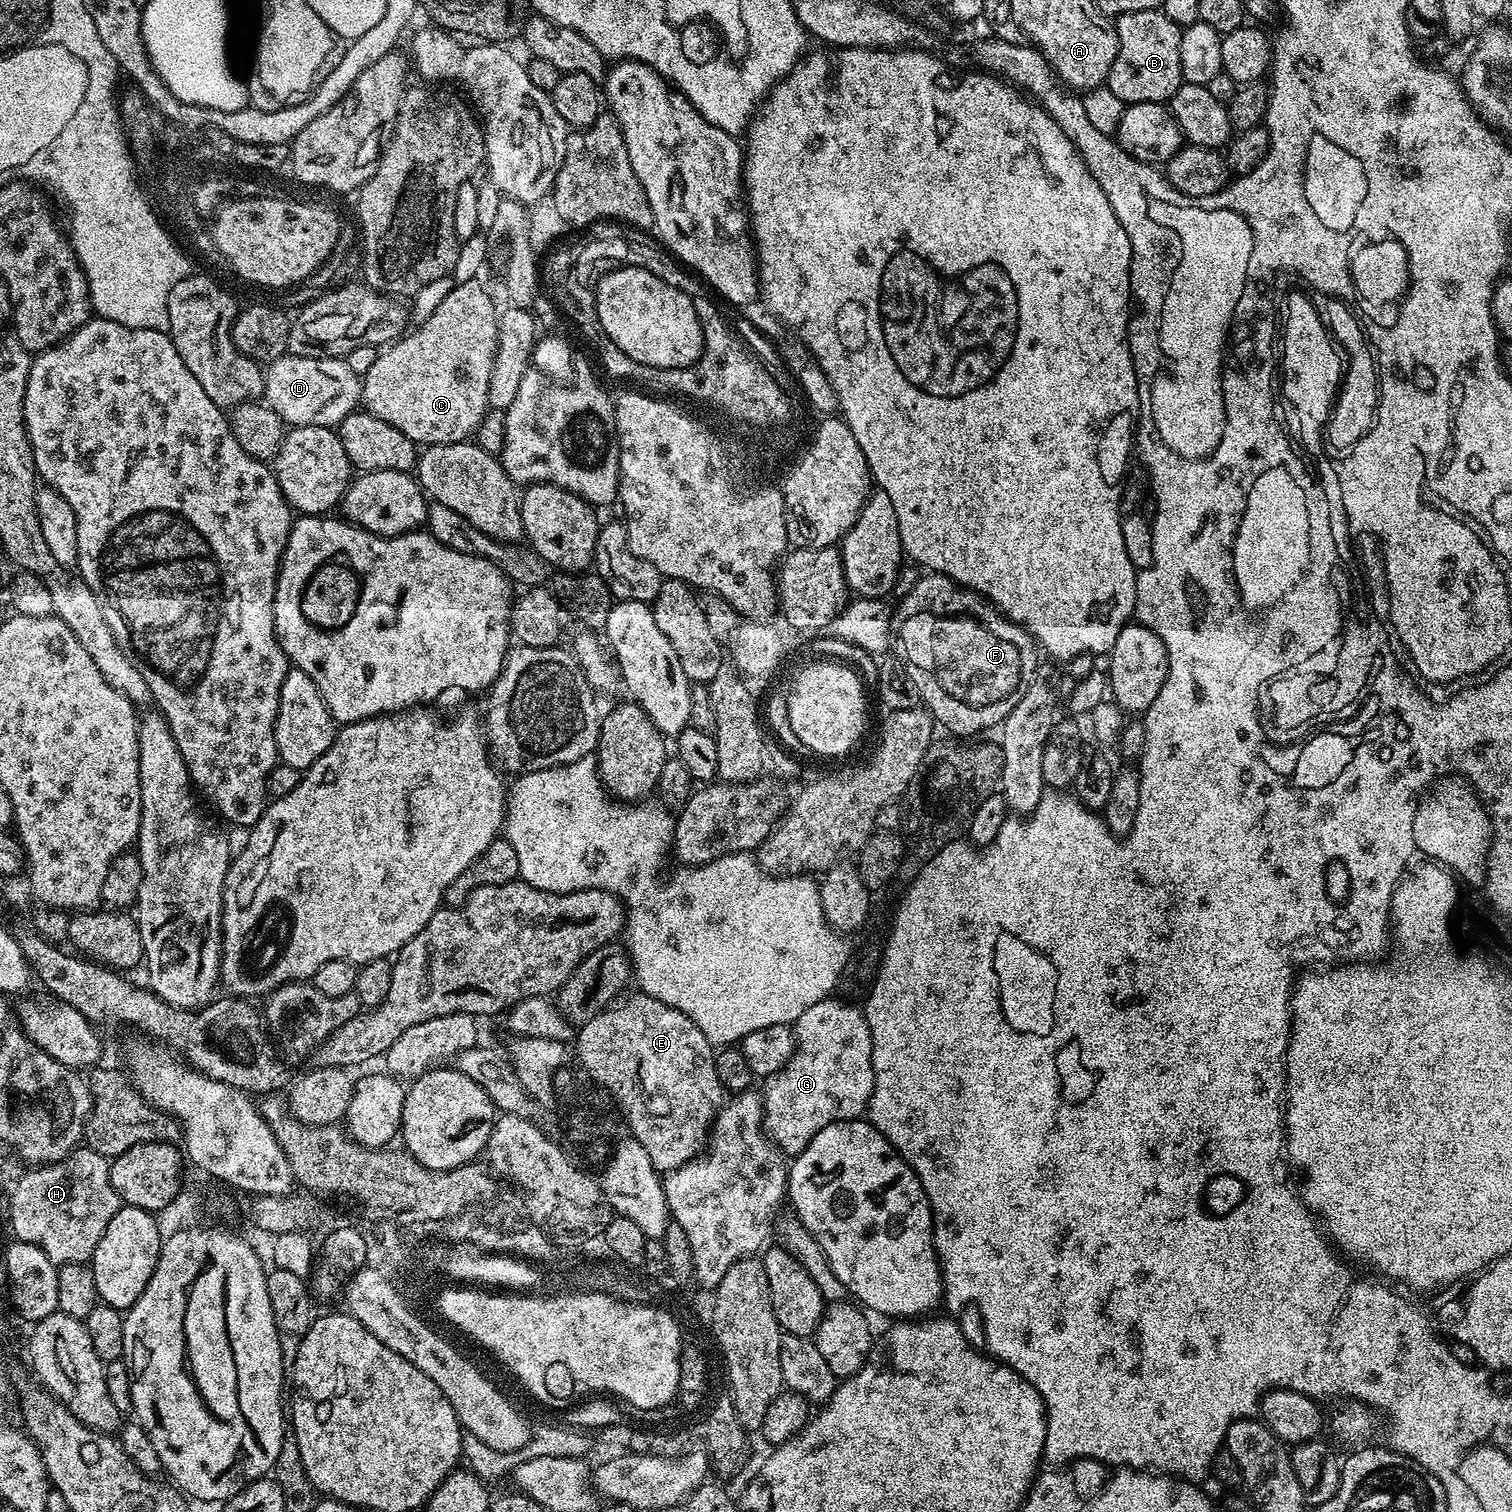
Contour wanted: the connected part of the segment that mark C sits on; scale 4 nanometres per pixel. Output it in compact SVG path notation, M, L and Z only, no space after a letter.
M479 279L457 283L434 314L387 345L362 377L363 407L382 418L382 422L390 422L390 426L402 430L418 446L465 443L475 437L482 418L490 410L488 391L498 346L498 307L480 283Z

